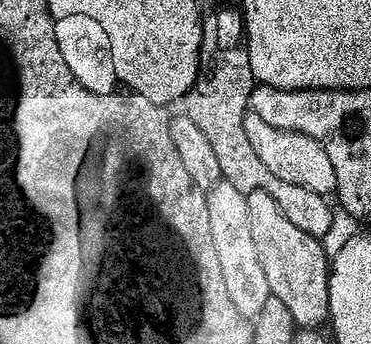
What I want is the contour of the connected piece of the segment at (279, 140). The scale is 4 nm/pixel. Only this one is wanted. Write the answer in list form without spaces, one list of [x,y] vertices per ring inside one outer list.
[[[248,112],[243,121],[245,136],[249,136],[249,144],[253,144],[253,152],[257,152],[261,164],[277,176],[277,180],[285,180],[285,184],[297,184],[301,188],[309,188],[309,192],[317,192],[324,196],[335,194],[337,176],[333,172],[333,164],[329,156],[325,156],[325,148],[317,144],[309,136],[301,132],[289,132],[285,128],[273,128],[273,124],[265,124],[261,116]]]

